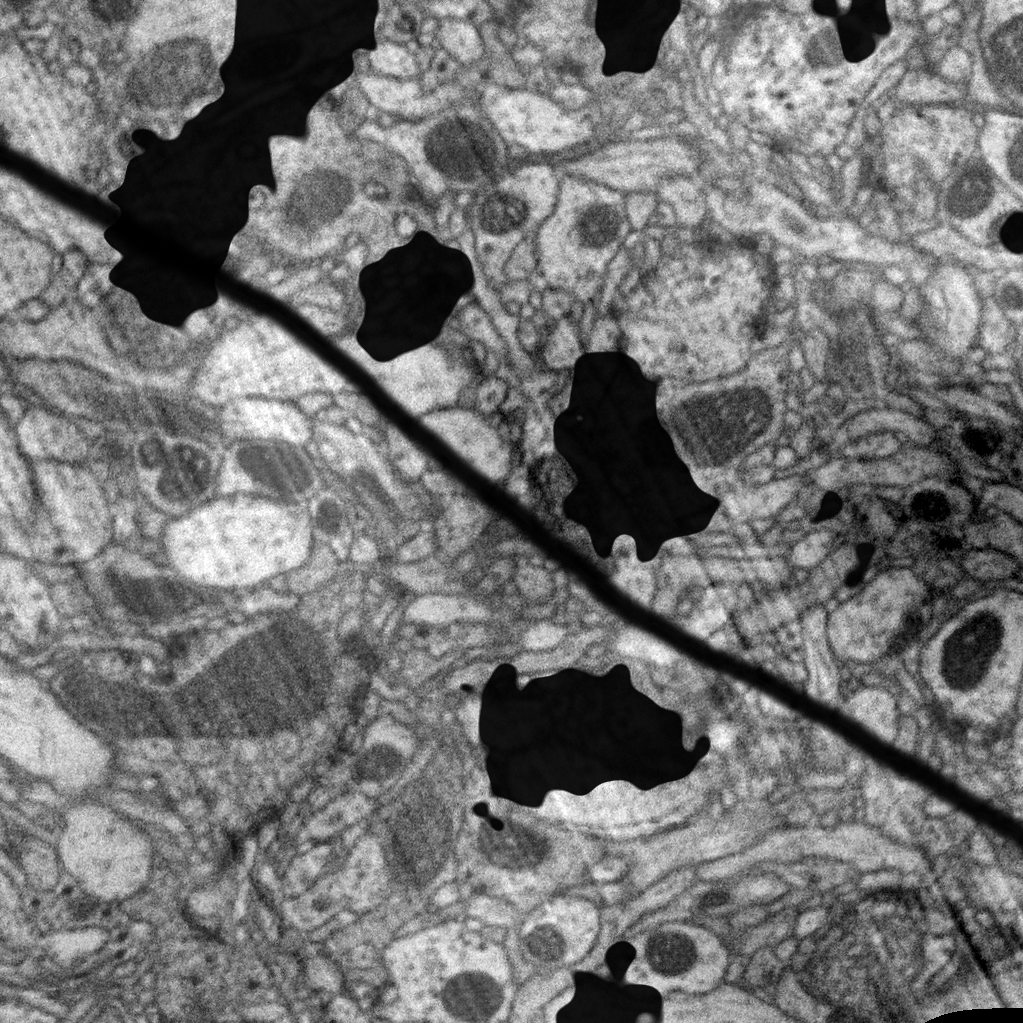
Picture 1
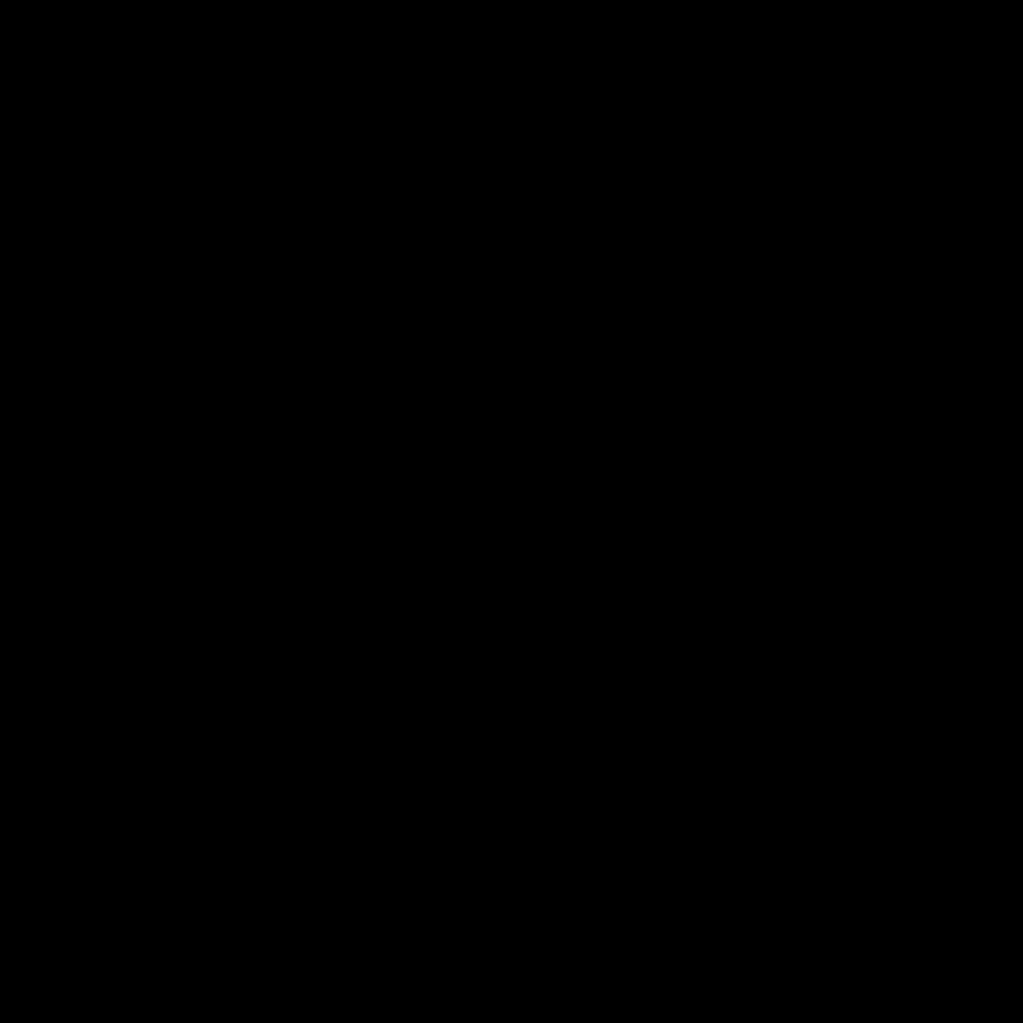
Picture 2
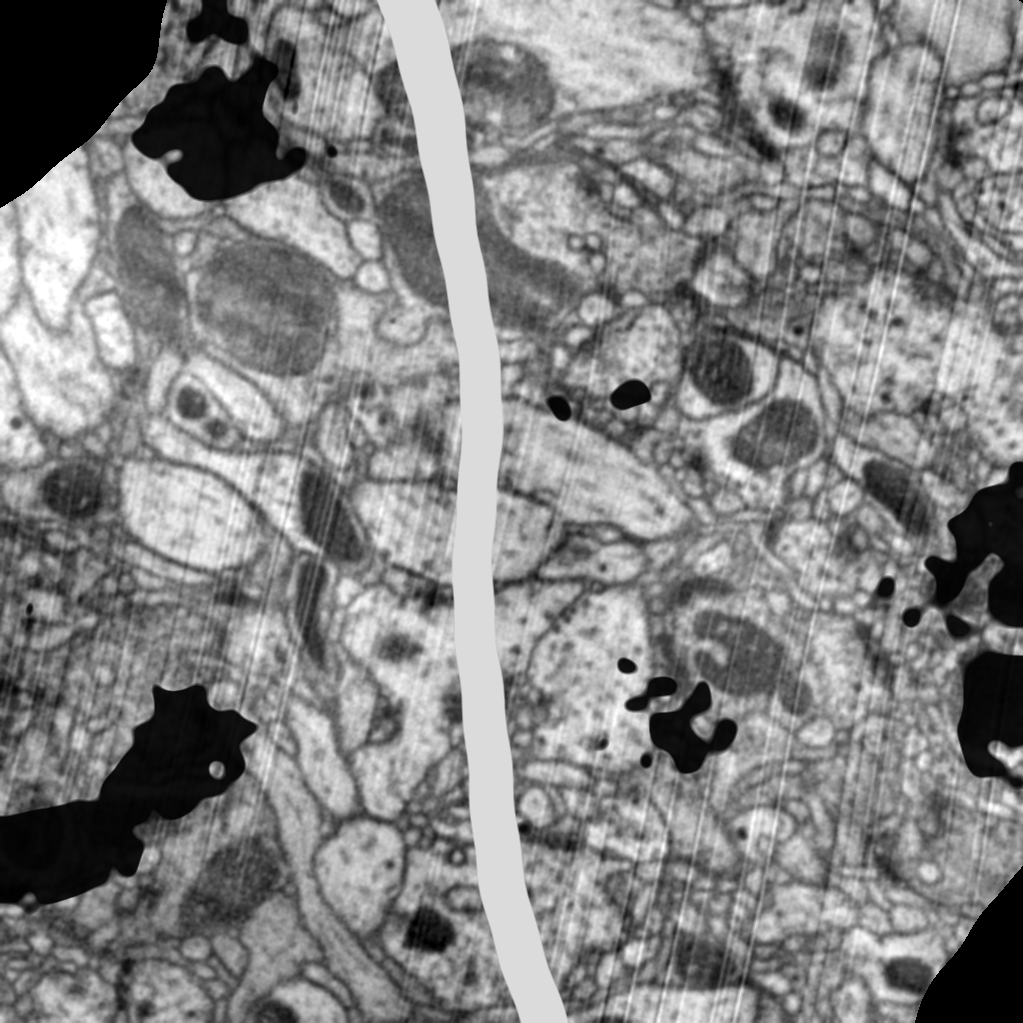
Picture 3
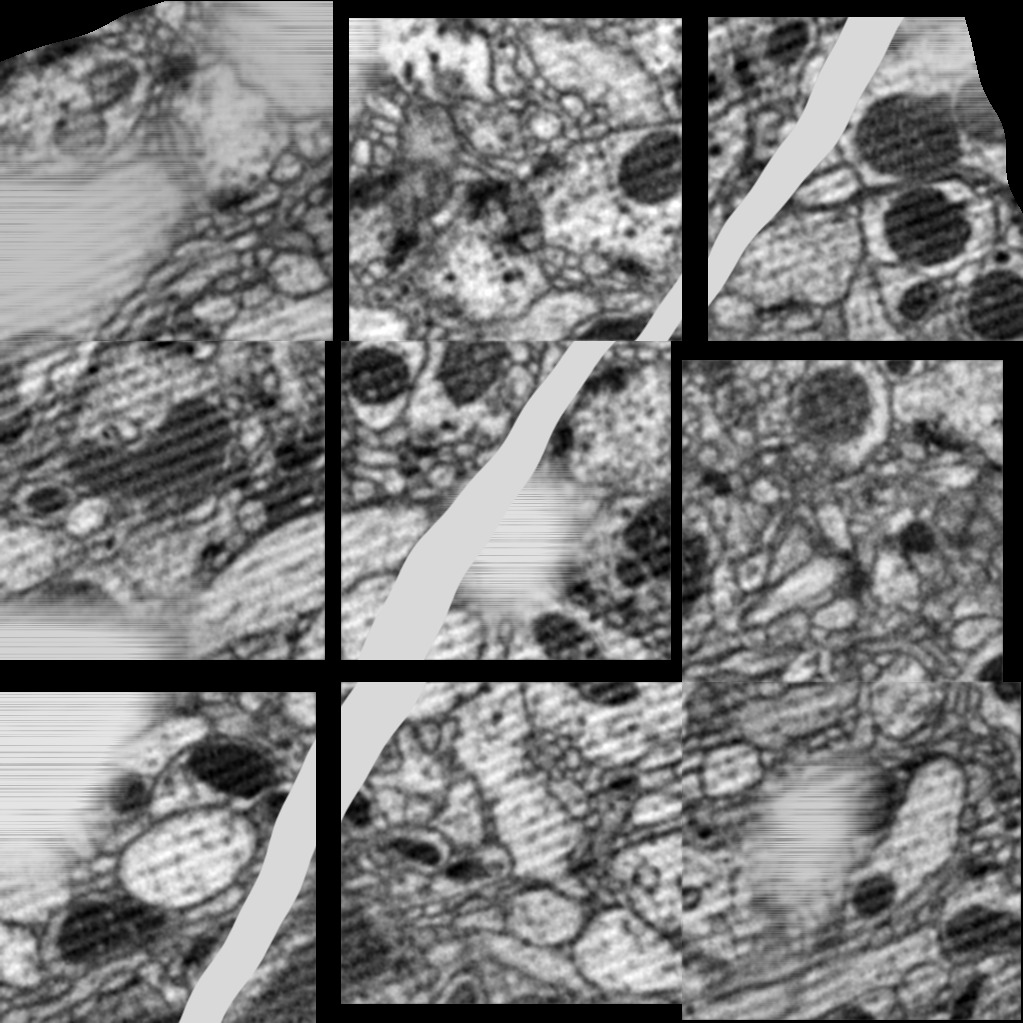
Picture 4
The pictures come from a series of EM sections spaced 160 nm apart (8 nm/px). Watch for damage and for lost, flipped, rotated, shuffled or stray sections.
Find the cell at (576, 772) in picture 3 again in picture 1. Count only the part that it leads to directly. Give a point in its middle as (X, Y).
(711, 611)

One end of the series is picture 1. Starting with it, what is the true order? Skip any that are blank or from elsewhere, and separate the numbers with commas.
1, 4, 3

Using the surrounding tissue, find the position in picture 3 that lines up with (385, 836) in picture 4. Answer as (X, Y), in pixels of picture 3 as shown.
(310, 621)

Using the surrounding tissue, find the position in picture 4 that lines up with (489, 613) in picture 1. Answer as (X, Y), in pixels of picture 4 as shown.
(525, 831)

